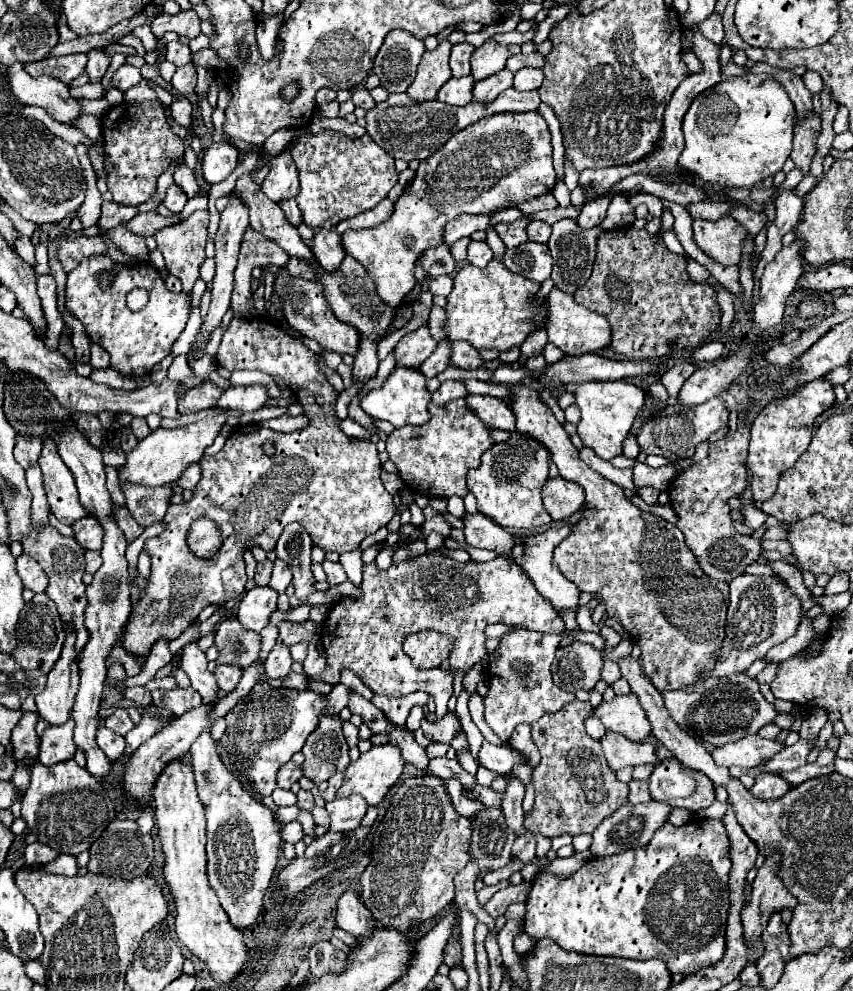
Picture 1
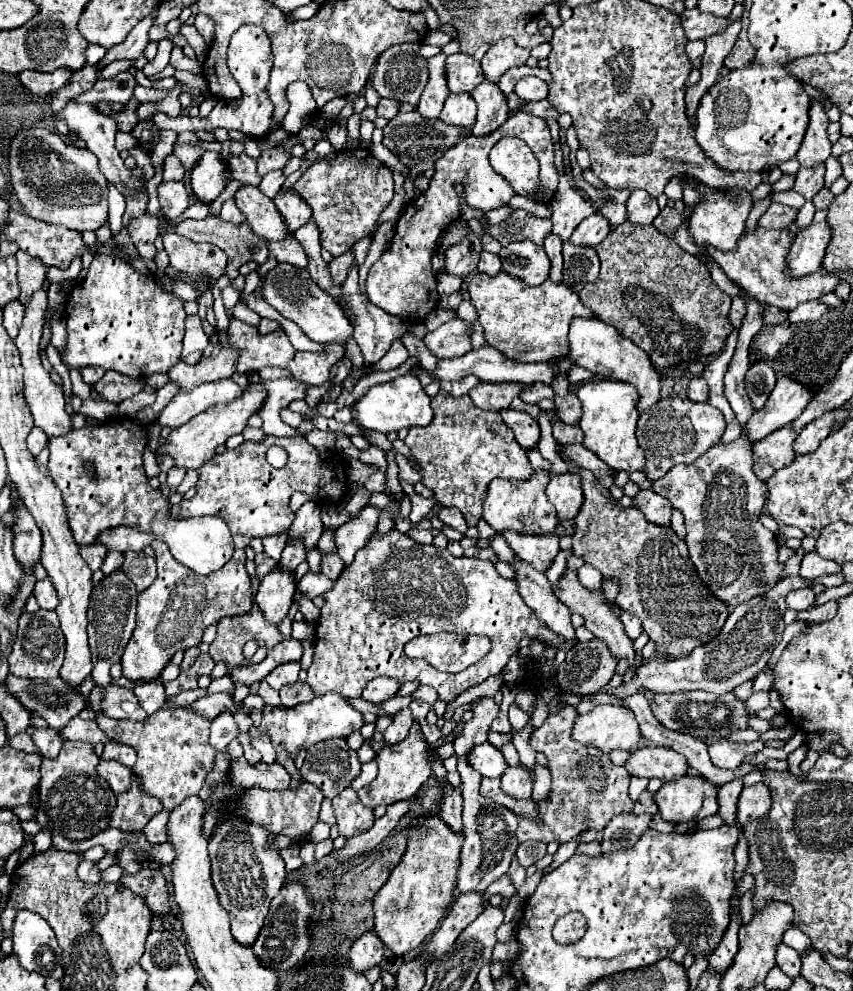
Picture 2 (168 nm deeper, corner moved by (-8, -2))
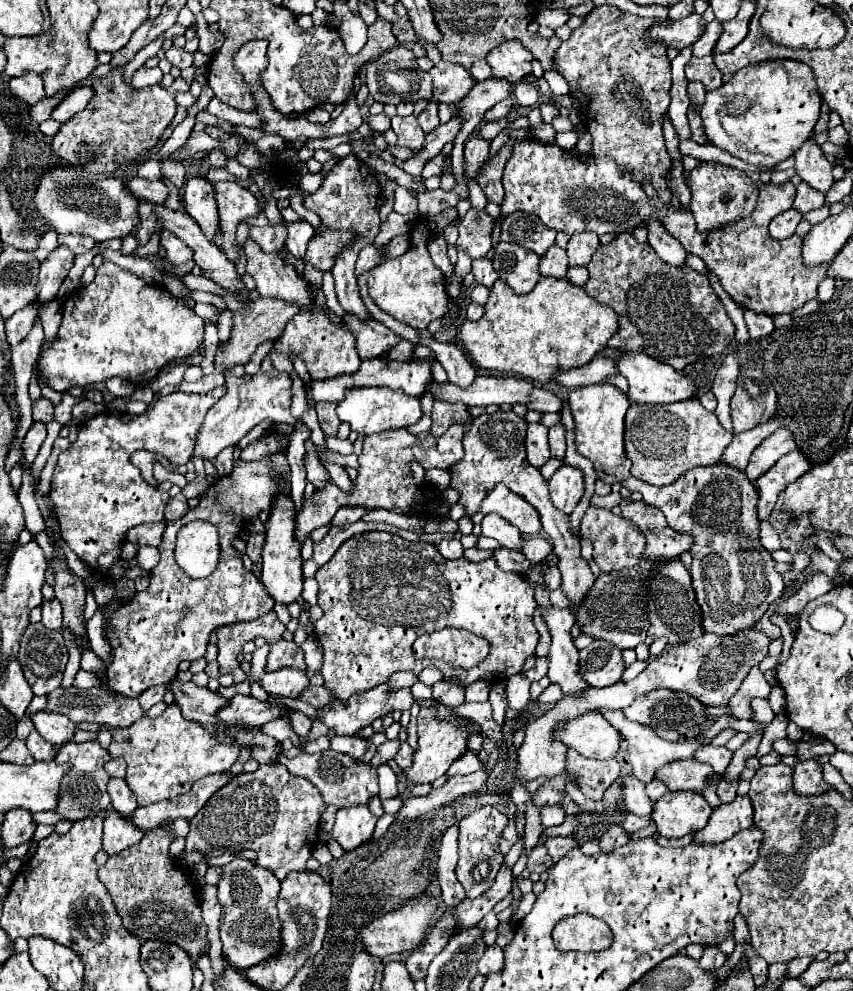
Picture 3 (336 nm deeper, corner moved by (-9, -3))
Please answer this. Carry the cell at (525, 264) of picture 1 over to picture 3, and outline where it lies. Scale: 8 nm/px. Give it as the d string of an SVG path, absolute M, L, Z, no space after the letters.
M500 241L494 249L492 263L498 277L504 283L508 283L518 295L532 291L532 287L540 279L540 271L538 271L540 257L534 251L528 251L520 245Z

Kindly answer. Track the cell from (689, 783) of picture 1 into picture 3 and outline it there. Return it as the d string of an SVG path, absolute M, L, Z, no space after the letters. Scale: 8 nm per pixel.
M668 791L654 803L652 821L662 837L680 839L688 833L700 831L710 819L712 807L702 795L680 791Z

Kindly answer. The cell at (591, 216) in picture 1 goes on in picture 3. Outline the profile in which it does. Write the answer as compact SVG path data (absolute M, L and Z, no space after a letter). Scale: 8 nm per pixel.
M584 231L584 233L578 233L578 235L572 235L570 237L570 243L568 243L568 261L570 261L570 267L576 267L576 265L588 265L594 251L598 249L598 237L590 231Z

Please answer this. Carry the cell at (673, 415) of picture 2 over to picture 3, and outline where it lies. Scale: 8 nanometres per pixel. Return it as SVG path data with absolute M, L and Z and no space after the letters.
M688 399L664 407L648 407L632 403L626 413L626 455L632 461L632 475L650 485L668 485L692 467L708 467L718 463L724 449L732 441L732 433L724 431L716 415L706 411L698 399Z

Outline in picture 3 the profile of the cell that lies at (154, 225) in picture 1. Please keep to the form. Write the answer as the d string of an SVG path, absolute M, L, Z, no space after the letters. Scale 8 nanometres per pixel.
M284 223L280 225L266 225L266 227L252 227L250 229L250 237L264 249L264 251L278 251L284 247L288 229L284 227Z

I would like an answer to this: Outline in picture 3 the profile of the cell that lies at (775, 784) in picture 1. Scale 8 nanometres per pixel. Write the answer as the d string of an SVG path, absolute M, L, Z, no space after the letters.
M737 795L734 803L720 805L718 809L714 809L708 825L694 835L694 843L696 845L714 845L714 843L722 843L722 841L730 839L732 835L736 835L738 831L742 831L754 823L752 813L754 813L754 809L752 809L750 797Z

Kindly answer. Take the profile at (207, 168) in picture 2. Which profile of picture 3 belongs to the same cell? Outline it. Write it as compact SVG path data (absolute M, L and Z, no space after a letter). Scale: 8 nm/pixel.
M194 177L184 187L184 209L200 225L208 241L214 241L218 231L218 211L212 191L212 183L202 177Z

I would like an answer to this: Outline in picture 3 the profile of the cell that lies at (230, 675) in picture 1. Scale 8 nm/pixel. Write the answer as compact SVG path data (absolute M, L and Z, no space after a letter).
M282 639L280 643L270 645L266 671L276 671L276 669L282 669L282 667L294 667L294 669L306 671L304 651L294 641L284 641Z

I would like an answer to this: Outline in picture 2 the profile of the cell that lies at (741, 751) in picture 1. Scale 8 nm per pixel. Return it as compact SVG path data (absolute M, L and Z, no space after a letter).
M719 740L709 746L709 756L711 762L719 768L737 768L743 764L743 760L751 754L757 754L763 750L765 744L761 740L757 742L729 742L729 740Z

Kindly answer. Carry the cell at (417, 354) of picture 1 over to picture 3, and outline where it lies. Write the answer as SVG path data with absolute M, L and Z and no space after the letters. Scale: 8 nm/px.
M540 277L540 281L536 283L536 287L534 287L530 293L526 293L526 295L518 295L518 293L514 293L514 291L510 289L510 285L506 285L504 281L498 279L498 281L492 285L492 289L490 289L490 299L488 299L488 303L486 303L486 313L484 313L483 317L478 321L465 320L464 323L462 323L462 329L460 329L458 339L460 339L460 343L462 343L464 351L466 351L466 355L468 355L476 365L478 365L478 363L484 363L484 369L514 371L514 373L518 373L518 375L522 375L522 377L528 377L528 379L532 379L532 381L538 381L538 383L552 383L552 381L554 381L554 375L556 375L558 369L560 369L560 371L568 371L568 369L572 369L572 367L588 365L590 359L596 357L596 355L606 347L608 339L616 333L616 327L618 327L618 317L616 317L616 313L612 311L612 307L608 307L608 305L600 305L596 299L588 297L588 293L584 291L584 287L576 287L576 285L568 283L566 279Z

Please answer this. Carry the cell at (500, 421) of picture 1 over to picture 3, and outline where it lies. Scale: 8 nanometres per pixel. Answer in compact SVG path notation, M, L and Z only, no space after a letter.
M530 423L528 435L526 435L526 455L530 465L542 467L552 455L548 451L548 429L542 423Z

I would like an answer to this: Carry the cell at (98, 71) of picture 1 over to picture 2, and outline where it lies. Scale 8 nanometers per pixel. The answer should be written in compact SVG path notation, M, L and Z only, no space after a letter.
M155 12L147 18L143 18L129 34L123 42L119 42L115 48L109 48L105 58L101 60L105 66L109 62L115 62L115 60L123 60L123 58L129 58L129 60L137 60L143 56L143 50L147 48L149 44L149 38L147 38L147 32L149 28L153 26L153 18L155 18Z

